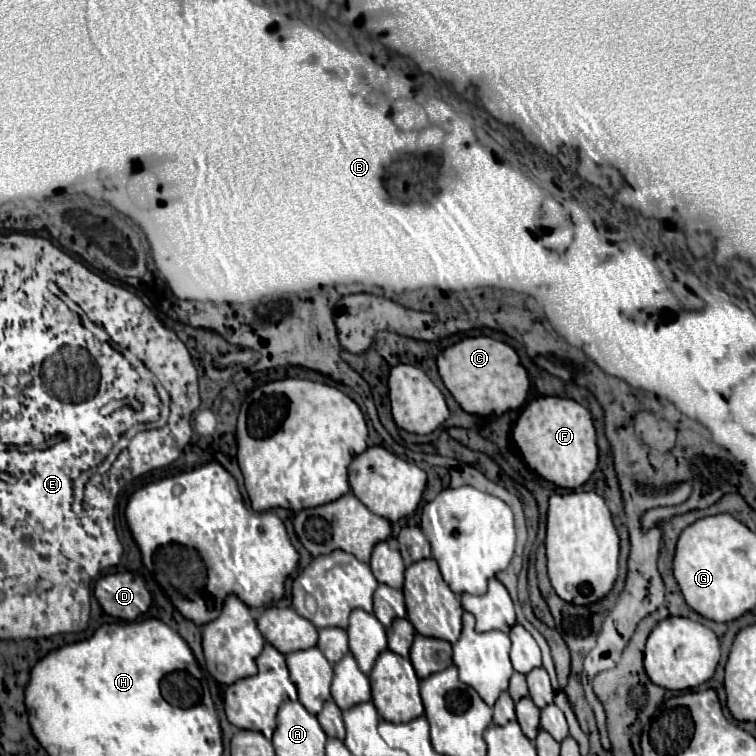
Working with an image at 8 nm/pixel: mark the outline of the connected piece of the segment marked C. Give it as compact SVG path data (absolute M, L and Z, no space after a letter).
M467 337L437 357L439 375L463 411L481 417L499 417L527 403L531 381L513 347L491 337Z

